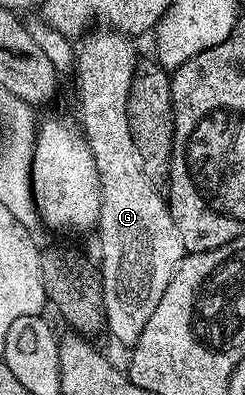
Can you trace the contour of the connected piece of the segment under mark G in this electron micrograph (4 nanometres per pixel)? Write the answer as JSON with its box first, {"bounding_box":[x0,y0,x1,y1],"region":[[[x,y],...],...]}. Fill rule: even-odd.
{"bounding_box":[75,28,186,348],"region":[[[111,28],[93,29],[83,35],[84,43],[80,51],[75,51],[76,84],[80,88],[80,122],[84,139],[88,141],[90,152],[94,156],[96,171],[100,177],[100,258],[98,269],[104,285],[104,321],[107,333],[112,333],[125,348],[135,346],[146,320],[158,308],[158,300],[166,292],[174,272],[186,253],[182,240],[178,237],[178,228],[174,228],[172,213],[168,211],[165,195],[158,191],[157,183],[151,182],[142,168],[142,156],[138,156],[138,147],[134,136],[130,136],[128,119],[128,97],[130,84],[136,71],[138,55],[132,47],[133,39]]]}

